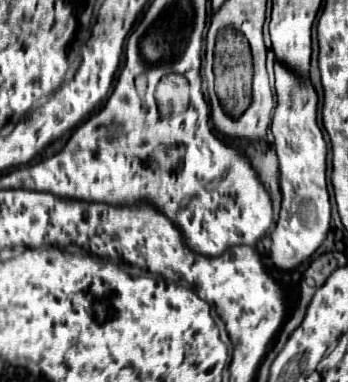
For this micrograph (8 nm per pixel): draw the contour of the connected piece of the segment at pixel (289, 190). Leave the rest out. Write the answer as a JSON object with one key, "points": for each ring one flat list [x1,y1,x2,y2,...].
{"points":[[280,63,274,67,276,73,276,109,274,109,274,121,270,123,272,135,274,135,274,149,280,163,280,189,282,189,282,207,276,221,276,227,272,231,272,249,270,257,272,263,280,271,292,271,302,261,306,261,326,239,330,229,330,197,326,187,326,143,322,137,322,131,316,123,316,105,318,97,310,81,300,81,296,75,292,75,288,69,282,69]]}

